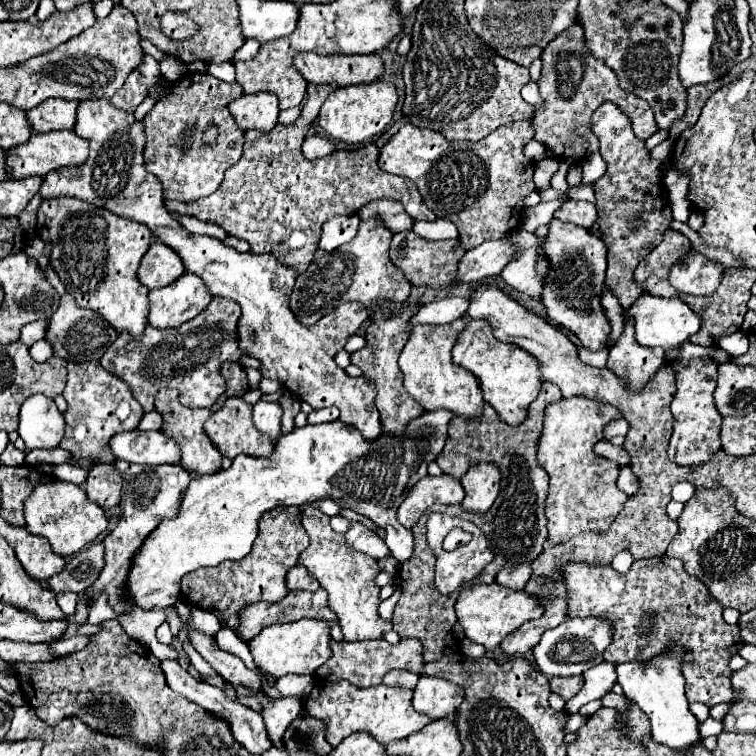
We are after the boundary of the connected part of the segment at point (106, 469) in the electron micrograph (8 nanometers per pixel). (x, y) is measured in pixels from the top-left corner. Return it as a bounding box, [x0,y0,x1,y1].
[85,465,121,509]

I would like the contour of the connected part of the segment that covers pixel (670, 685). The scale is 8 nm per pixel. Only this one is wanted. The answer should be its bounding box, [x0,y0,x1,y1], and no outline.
[617,643,699,751]

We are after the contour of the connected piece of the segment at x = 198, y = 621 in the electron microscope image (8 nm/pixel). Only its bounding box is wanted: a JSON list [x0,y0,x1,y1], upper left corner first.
[191,609,221,633]

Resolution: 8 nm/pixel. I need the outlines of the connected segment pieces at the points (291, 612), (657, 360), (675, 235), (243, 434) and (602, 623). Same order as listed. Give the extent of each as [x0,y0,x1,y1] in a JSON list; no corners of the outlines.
[[235,589,335,643],[607,319,665,391],[635,229,691,297],[205,397,273,459],[533,619,611,679]]

